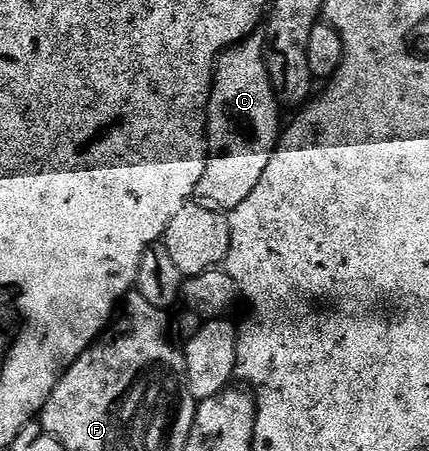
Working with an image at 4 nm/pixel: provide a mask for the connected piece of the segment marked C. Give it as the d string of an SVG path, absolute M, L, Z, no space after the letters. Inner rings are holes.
M255 32L218 55L218 64L214 67L214 84L210 88L210 104L206 108L206 167L196 191L203 203L229 212L252 196L252 188L256 188L260 176L264 176L280 142L278 113L278 97L274 94L266 67L266 35Z

